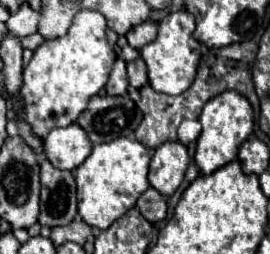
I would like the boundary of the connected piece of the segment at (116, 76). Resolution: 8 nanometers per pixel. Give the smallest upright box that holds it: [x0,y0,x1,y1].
[106,59,128,95]

